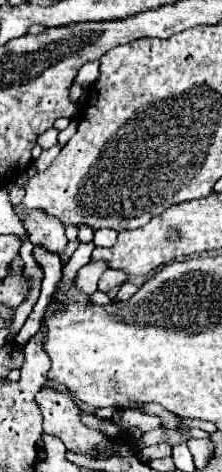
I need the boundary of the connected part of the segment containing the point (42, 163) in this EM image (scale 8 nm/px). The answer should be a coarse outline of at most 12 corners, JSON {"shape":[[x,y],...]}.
{"shape":[[59,144],[43,150],[35,160],[37,172],[47,170],[59,156]]}

